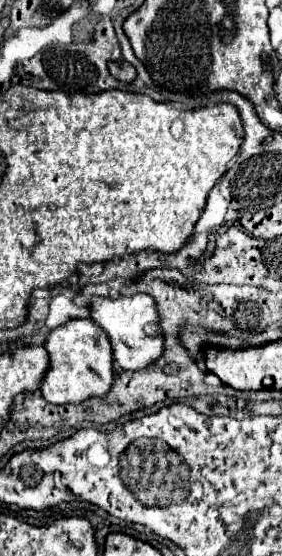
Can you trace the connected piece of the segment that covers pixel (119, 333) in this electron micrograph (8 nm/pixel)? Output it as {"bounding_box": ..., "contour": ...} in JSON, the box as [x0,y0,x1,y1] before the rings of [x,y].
{"bounding_box":[91,295,165,371],"contour":[[[129,295],[129,297],[95,297],[91,303],[91,317],[97,325],[101,325],[113,345],[115,361],[125,371],[141,371],[153,365],[163,355],[165,337],[159,329],[159,311],[157,303],[151,295]]]}

